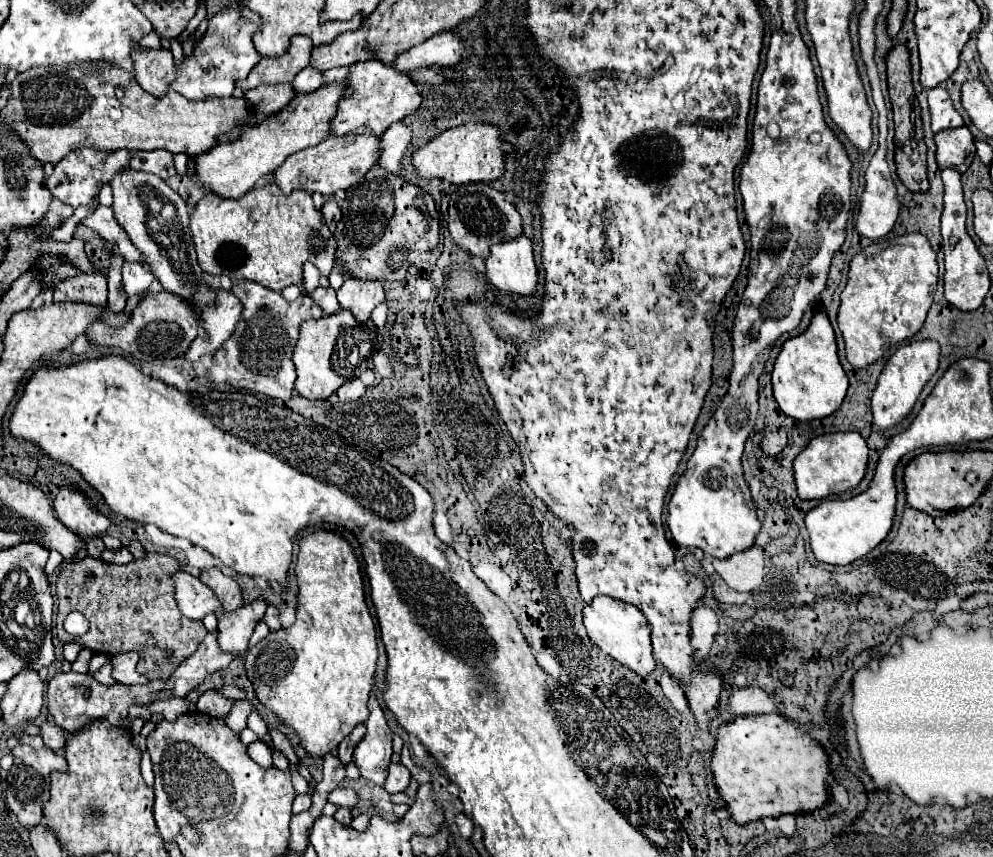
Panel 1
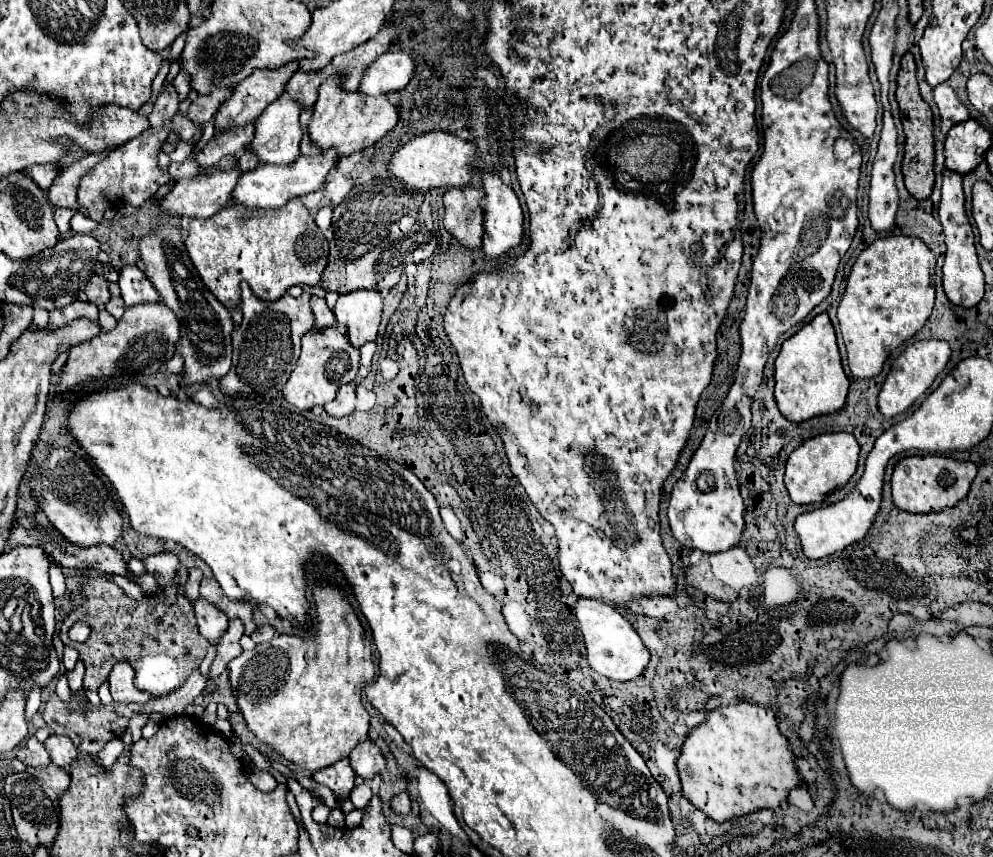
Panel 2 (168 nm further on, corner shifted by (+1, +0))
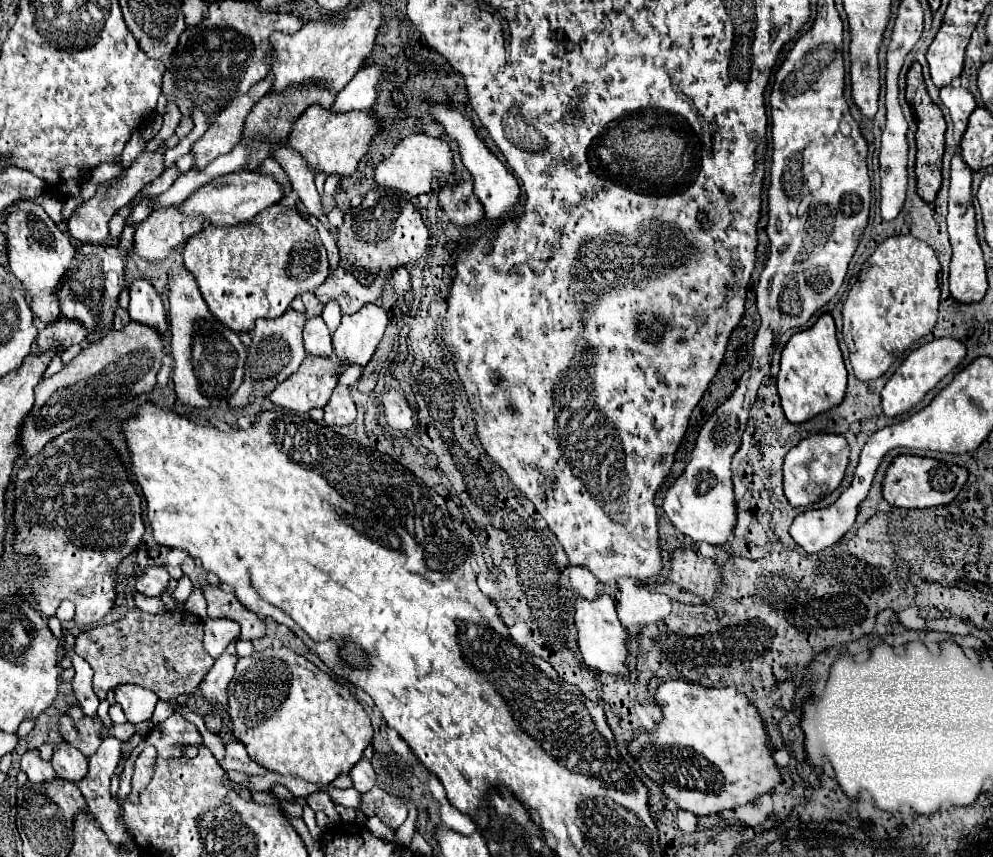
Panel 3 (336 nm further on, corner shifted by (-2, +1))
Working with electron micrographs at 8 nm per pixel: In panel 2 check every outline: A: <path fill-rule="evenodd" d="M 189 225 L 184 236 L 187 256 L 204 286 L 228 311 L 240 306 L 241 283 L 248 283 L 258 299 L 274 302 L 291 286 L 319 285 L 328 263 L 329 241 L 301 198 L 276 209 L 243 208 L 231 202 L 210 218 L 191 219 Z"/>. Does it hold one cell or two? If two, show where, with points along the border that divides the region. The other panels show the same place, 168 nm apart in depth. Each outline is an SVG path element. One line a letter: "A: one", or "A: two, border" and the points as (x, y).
A: one

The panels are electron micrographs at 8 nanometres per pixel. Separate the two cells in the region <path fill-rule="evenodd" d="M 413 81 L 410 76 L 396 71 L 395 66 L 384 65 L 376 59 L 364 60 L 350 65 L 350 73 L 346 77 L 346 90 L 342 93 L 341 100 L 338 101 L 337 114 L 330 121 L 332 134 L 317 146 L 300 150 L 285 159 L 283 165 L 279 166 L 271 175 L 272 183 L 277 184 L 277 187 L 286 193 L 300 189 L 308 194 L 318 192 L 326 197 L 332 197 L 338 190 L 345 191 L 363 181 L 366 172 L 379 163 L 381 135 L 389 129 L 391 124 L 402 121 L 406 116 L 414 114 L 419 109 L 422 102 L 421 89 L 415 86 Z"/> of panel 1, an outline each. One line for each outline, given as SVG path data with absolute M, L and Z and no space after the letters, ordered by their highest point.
M376 59L350 65L347 87L338 101L337 114L330 121L330 132L336 136L346 136L348 132L366 127L373 135L381 137L391 124L402 121L419 109L421 89L413 81L410 76L396 71L395 66L384 65Z
M362 127L346 136L330 134L328 139L305 148L285 159L282 166L279 166L271 175L272 183L282 192L290 193L296 189L304 190L305 193L320 193L326 197L332 197L338 190L344 191L358 182L365 179L366 172L379 163L381 156L381 138L373 135L369 128Z

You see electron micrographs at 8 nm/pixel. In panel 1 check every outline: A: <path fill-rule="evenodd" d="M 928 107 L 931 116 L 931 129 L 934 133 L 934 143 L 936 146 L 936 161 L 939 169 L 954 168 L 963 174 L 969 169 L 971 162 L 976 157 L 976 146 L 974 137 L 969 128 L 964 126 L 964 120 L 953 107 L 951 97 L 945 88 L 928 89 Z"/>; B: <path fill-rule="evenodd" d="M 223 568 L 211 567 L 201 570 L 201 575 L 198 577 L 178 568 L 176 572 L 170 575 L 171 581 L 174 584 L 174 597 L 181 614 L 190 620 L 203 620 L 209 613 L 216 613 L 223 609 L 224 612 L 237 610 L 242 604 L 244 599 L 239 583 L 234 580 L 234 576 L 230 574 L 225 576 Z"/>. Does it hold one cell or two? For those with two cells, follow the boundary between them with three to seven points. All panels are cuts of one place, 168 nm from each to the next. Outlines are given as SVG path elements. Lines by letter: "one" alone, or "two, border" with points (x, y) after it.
A: two, border (963, 126), (941, 129), (934, 133)
B: two, border (197, 577), (212, 591), (222, 608)

